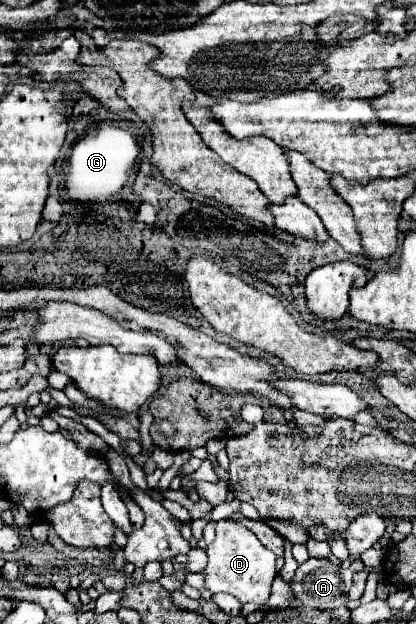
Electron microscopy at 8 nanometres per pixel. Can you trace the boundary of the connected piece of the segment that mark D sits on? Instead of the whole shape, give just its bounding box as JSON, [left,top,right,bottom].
[203,519,275,603]

